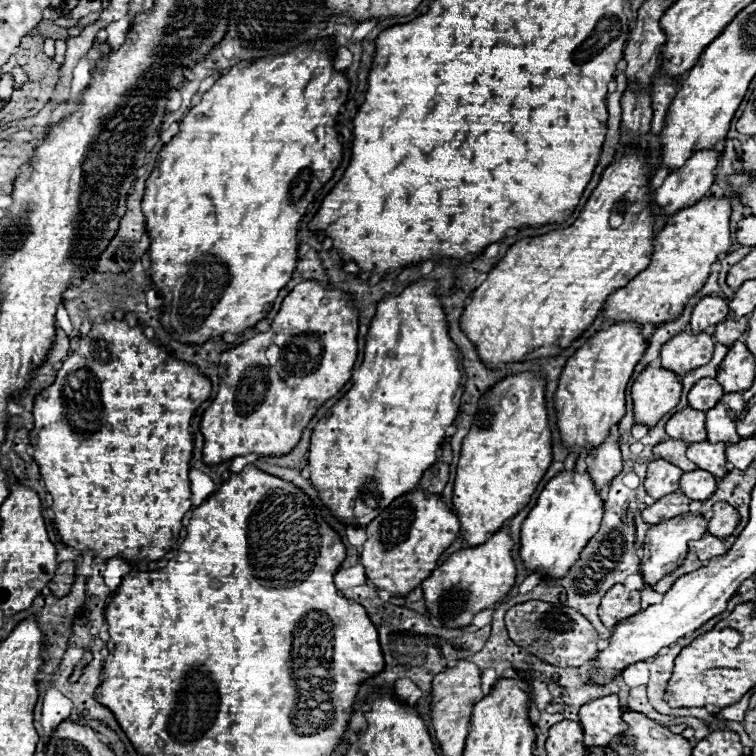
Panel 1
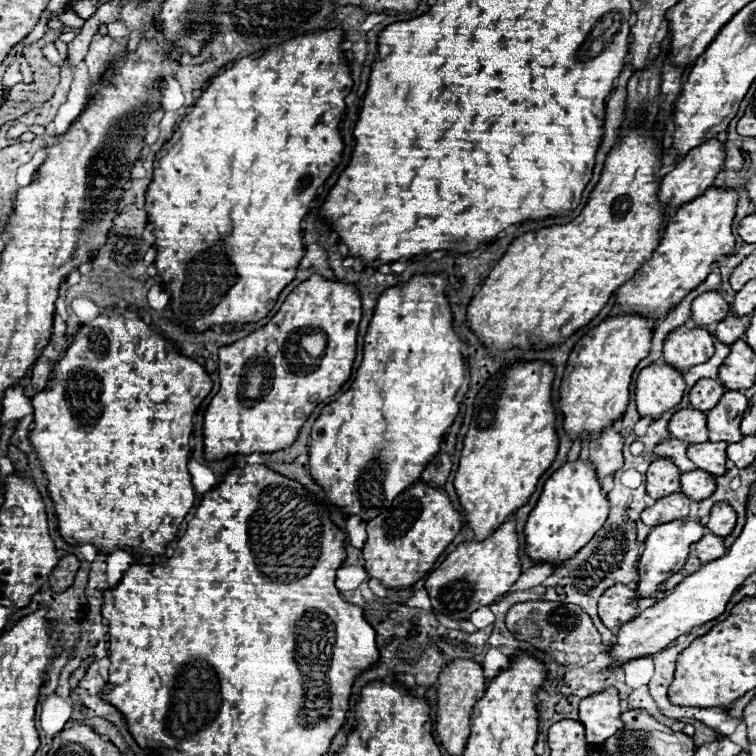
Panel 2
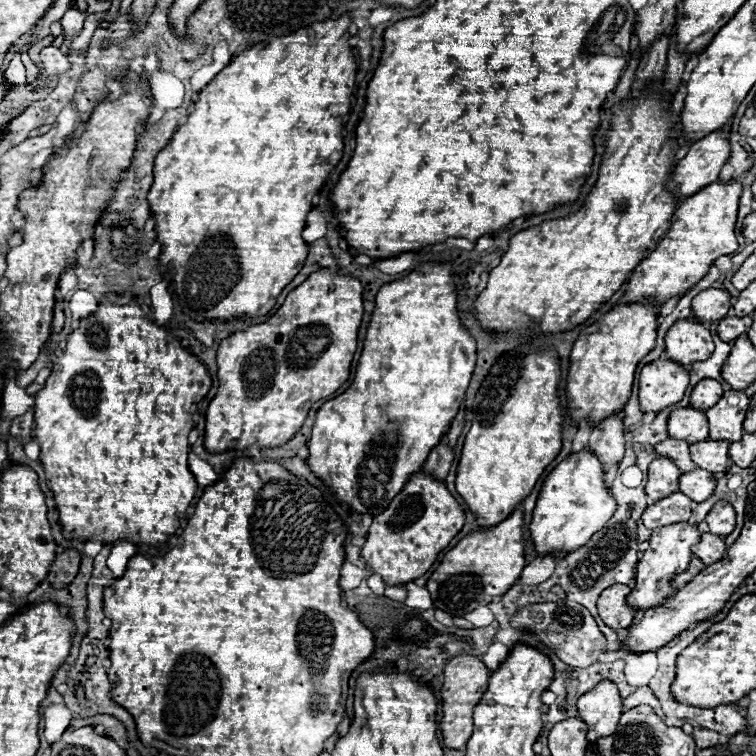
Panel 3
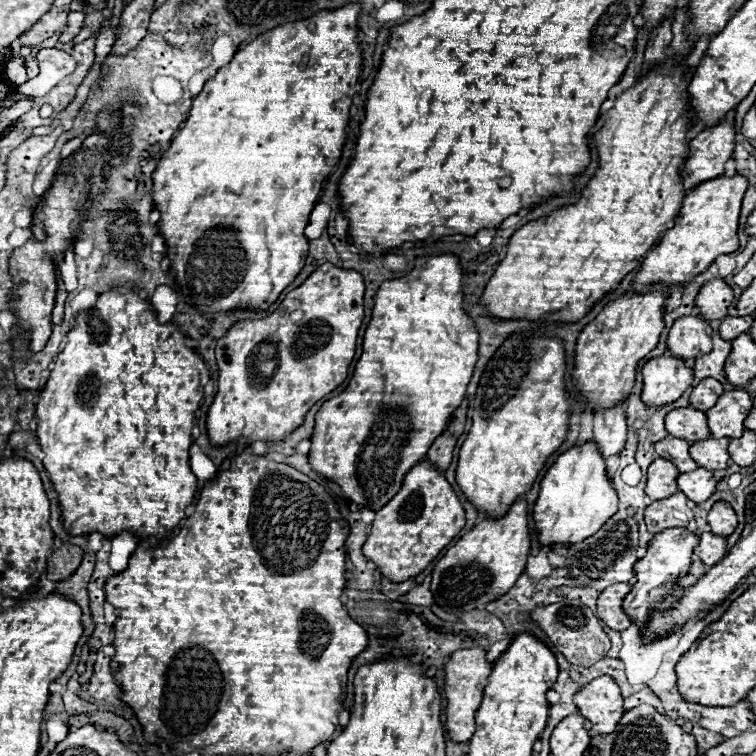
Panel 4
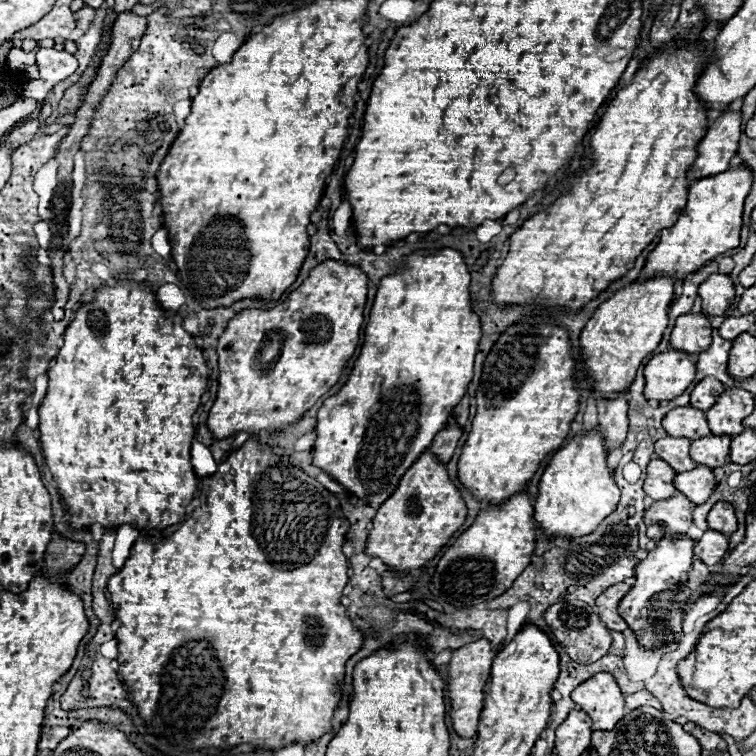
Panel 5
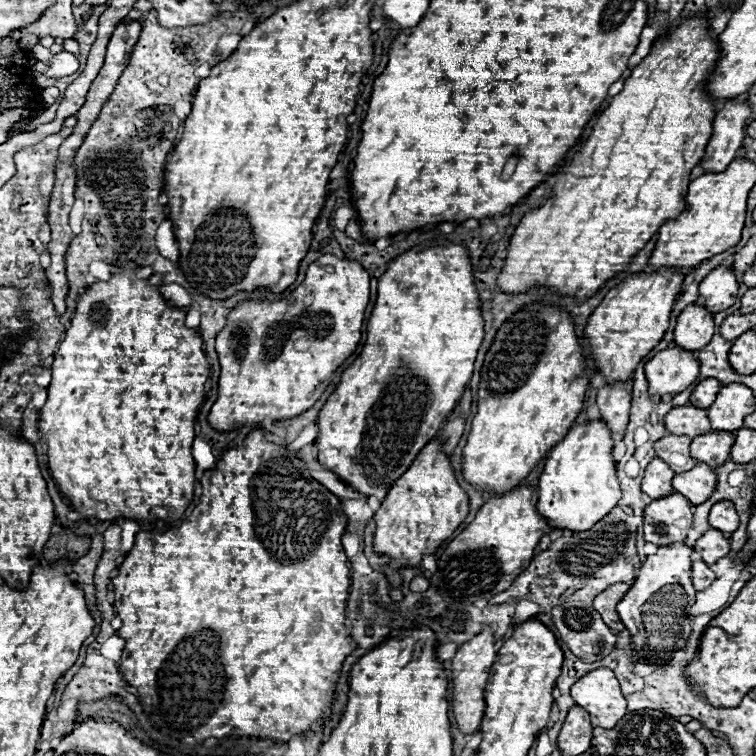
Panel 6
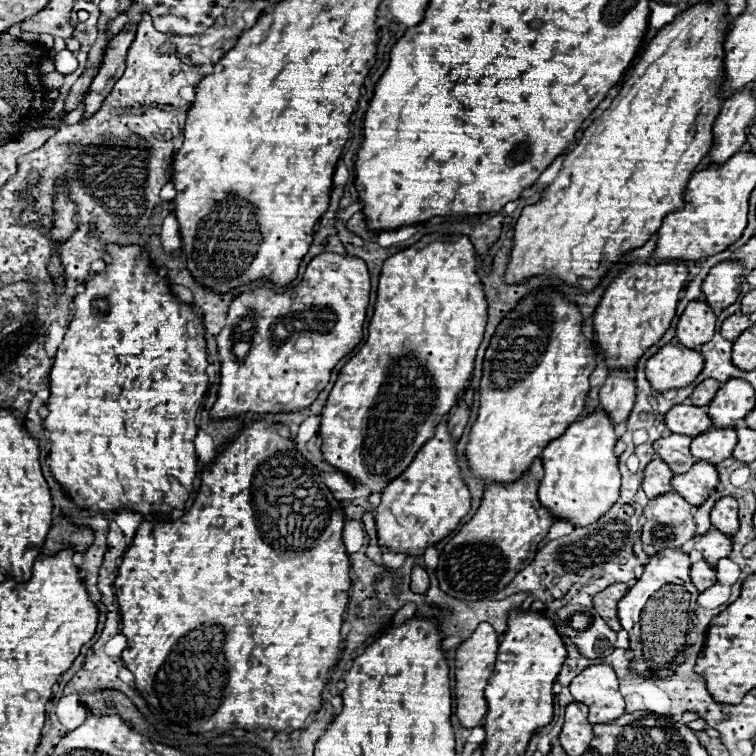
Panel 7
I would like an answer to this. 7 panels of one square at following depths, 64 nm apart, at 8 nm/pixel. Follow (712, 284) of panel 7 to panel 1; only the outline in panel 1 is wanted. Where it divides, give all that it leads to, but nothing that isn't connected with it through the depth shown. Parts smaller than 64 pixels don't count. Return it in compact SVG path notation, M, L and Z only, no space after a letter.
M706 296L702 298L694 312L692 312L692 320L690 320L690 328L694 334L704 332L710 326L716 326L720 322L724 322L728 318L728 304L722 298L716 296Z

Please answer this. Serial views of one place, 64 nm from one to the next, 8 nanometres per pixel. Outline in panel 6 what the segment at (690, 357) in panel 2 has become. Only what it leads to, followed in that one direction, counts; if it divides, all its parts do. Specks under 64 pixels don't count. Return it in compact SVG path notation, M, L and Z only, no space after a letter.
M690 304L684 308L684 312L678 316L676 328L674 328L674 344L686 350L702 350L708 346L714 334L714 318L704 306Z

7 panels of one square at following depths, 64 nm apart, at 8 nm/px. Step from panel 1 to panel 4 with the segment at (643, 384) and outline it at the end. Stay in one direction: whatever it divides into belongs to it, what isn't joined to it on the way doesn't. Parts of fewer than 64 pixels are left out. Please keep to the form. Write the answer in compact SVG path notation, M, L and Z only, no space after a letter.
M660 356L648 360L642 368L642 376L642 402L650 408L676 402L692 384L692 370L686 368L682 358L674 356Z

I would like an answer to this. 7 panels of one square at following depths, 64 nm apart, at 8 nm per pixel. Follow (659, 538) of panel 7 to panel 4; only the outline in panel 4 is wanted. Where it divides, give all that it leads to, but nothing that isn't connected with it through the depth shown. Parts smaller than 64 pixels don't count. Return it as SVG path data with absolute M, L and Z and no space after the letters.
M680 492L664 500L652 502L644 512L644 522L648 526L648 532L658 534L660 530L666 530L672 526L688 526L688 522L694 518L692 508L688 504L690 500Z

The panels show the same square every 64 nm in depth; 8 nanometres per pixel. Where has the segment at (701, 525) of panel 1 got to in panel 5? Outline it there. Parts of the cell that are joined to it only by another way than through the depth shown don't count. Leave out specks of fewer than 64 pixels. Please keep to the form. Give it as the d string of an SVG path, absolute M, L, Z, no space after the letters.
M666 534L658 540L656 548L648 552L648 556L636 564L636 584L620 602L620 616L634 630L638 642L644 648L666 644L674 638L670 626L660 626L670 610L676 610L680 602L684 602L684 594L688 596L688 588L684 586L688 578L688 570L692 566L694 556L694 540L686 534Z

